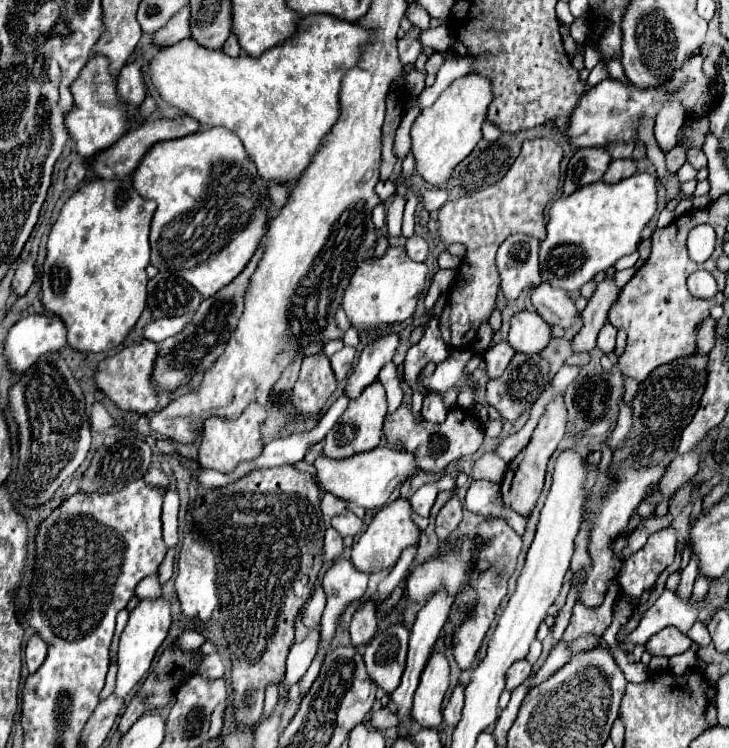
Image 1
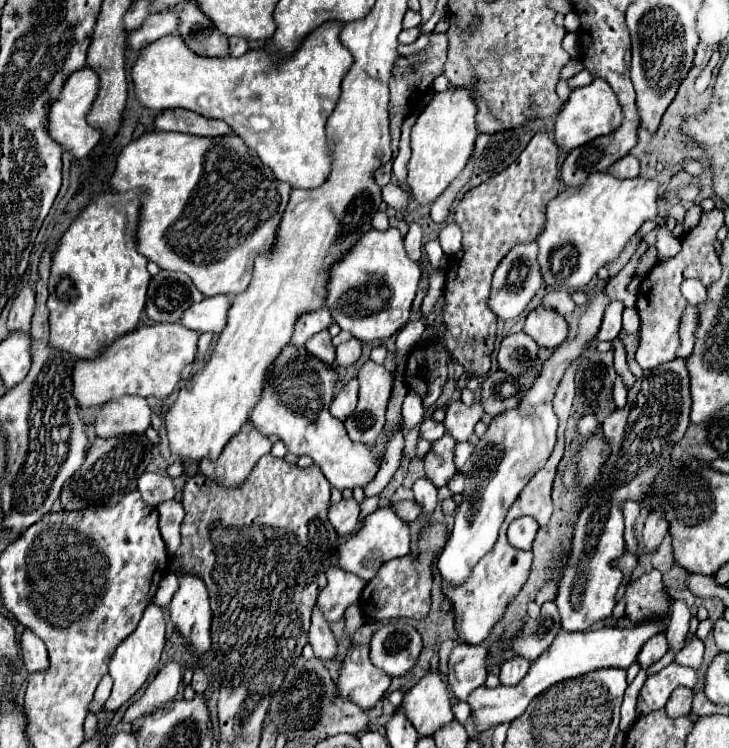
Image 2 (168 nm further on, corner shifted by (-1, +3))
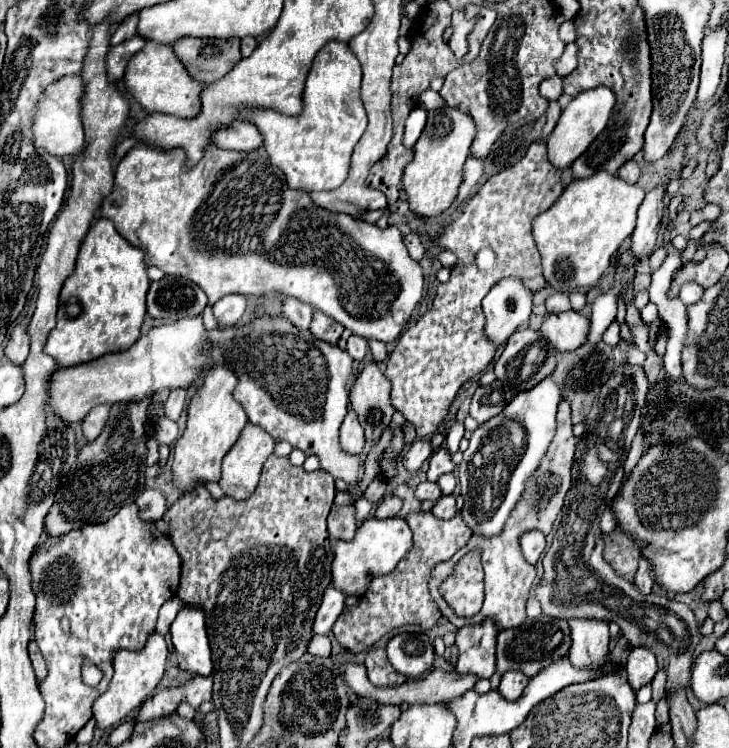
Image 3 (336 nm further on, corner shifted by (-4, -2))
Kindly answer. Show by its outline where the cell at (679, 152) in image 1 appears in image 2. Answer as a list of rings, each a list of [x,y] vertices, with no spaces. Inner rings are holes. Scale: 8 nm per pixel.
[[[627,154],[621,160],[617,160],[607,172],[615,178],[635,178],[635,176],[639,176],[639,160],[635,156]]]

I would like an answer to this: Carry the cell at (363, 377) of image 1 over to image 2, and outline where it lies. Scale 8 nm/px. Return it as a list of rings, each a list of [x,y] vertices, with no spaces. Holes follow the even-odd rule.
[[[355,376],[343,386],[343,390],[339,390],[335,400],[331,402],[331,416],[341,420],[347,414],[351,414],[351,410],[355,410],[357,406],[357,394],[359,394],[359,380]]]

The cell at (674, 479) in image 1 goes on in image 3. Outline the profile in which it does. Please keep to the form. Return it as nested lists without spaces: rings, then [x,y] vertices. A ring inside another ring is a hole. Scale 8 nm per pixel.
[[[644,557],[640,559],[640,567],[638,567],[636,575],[634,575],[634,585],[638,587],[638,591],[642,591],[642,595],[648,595],[652,591],[652,585],[654,585],[652,567]]]

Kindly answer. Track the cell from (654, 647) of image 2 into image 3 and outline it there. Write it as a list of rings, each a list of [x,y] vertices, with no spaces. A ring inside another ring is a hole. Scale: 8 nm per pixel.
[[[632,649],[628,655],[628,663],[624,667],[626,675],[628,675],[628,683],[634,691],[638,691],[642,685],[652,683],[658,665],[656,665],[656,657],[650,649]]]

